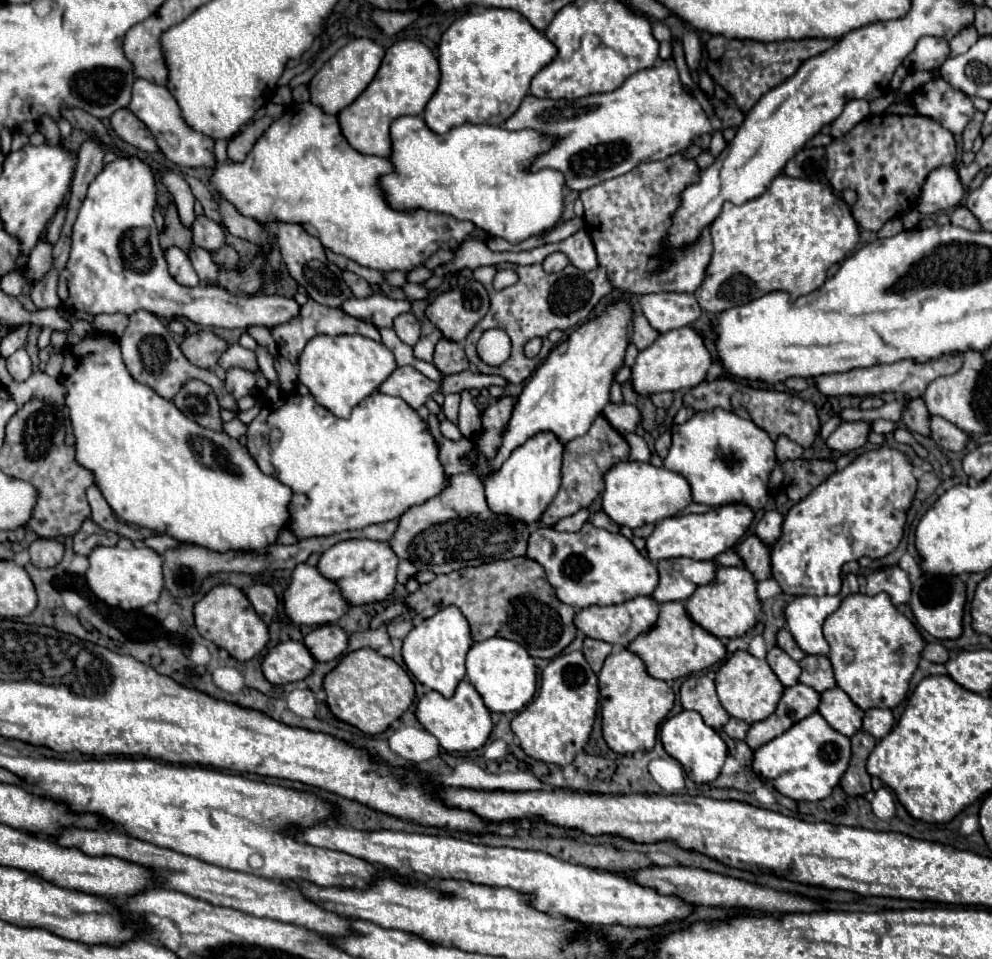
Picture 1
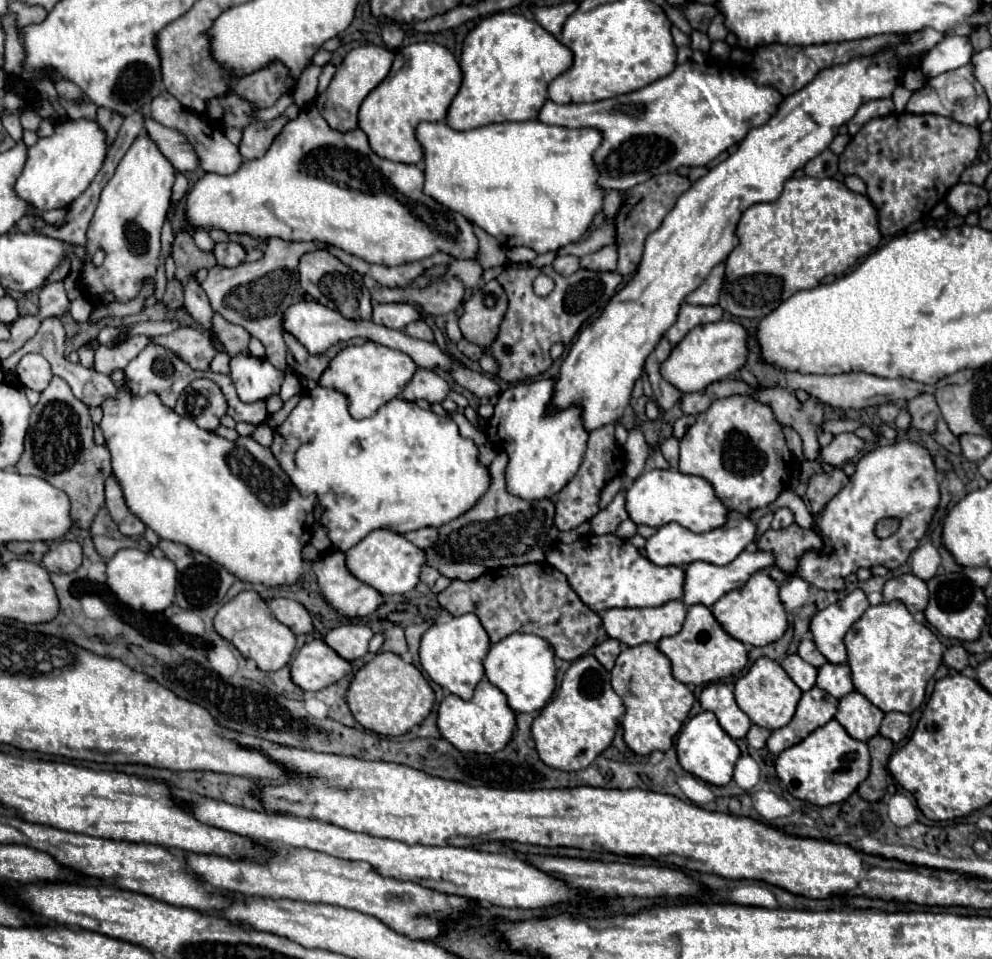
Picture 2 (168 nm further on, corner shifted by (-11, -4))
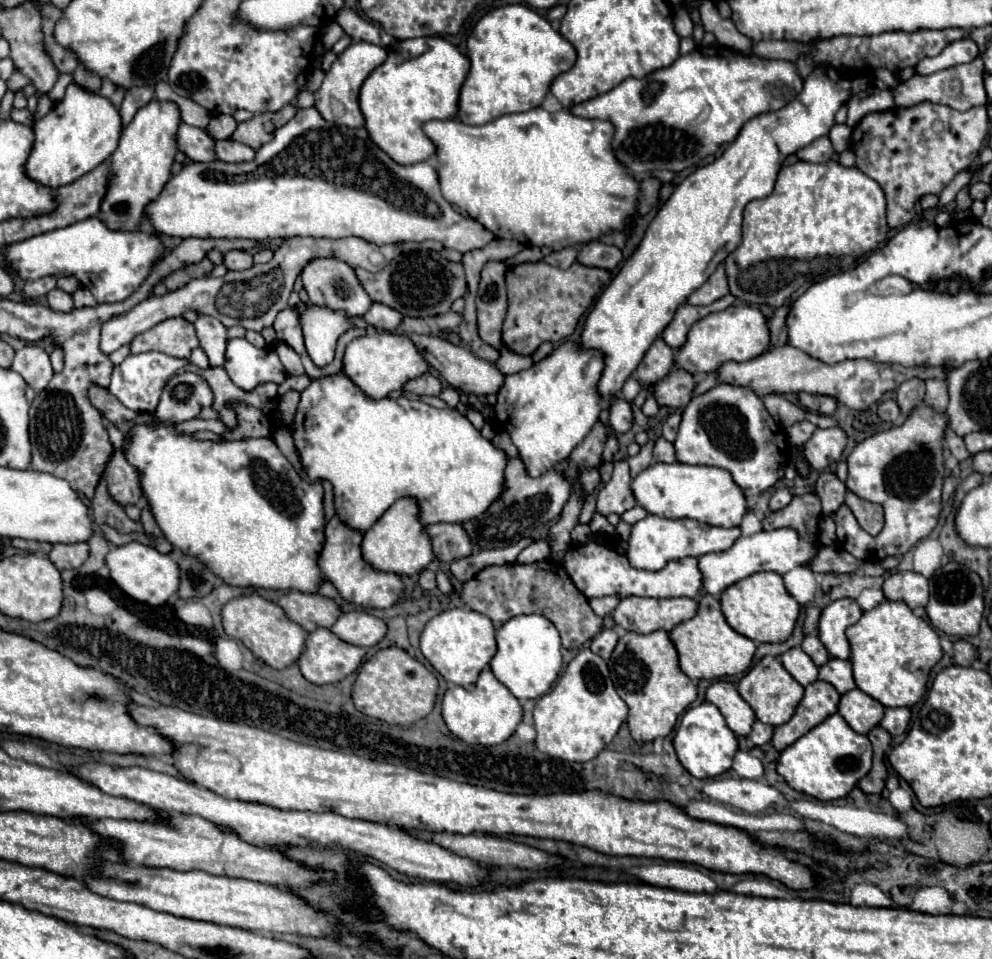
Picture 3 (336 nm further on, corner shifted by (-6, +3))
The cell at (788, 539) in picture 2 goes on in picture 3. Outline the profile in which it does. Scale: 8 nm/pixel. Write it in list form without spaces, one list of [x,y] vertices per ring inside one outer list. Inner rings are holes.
[[[804,494],[804,496],[794,496],[792,502],[784,510],[770,512],[762,520],[762,526],[764,526],[764,530],[792,528],[800,534],[802,540],[808,540],[812,544],[816,540],[820,516],[822,516],[822,512],[820,512],[818,496],[816,494]]]

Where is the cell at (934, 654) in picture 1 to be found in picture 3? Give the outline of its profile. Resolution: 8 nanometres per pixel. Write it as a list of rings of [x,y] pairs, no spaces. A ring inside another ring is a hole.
[[[956,640],[954,642],[954,654],[952,654],[952,662],[956,666],[970,666],[974,660],[974,646],[966,640]]]

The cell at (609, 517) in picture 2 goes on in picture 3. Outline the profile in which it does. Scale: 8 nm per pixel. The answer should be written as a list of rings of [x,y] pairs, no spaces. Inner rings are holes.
[[[616,460],[614,462],[614,474],[610,482],[600,490],[598,502],[596,502],[596,512],[602,516],[608,516],[612,512],[624,514],[626,510],[636,506],[636,500],[630,492],[630,470],[626,460]]]

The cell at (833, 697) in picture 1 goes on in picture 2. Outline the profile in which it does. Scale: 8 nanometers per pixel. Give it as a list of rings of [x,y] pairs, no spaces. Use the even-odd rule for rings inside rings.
[[[857,691],[845,695],[845,699],[839,701],[835,715],[845,731],[857,741],[869,741],[873,735],[877,735],[883,717],[885,713]]]

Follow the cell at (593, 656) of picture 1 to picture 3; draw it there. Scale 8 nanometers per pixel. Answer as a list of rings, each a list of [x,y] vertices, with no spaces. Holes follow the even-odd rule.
[[[604,628],[590,642],[590,650],[596,652],[602,660],[608,660],[610,654],[612,654],[612,650],[614,650],[614,646],[616,646],[616,642],[618,642],[616,630],[614,628]]]

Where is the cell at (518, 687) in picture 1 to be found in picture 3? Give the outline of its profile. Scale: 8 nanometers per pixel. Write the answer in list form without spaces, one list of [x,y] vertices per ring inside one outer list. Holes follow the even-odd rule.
[[[540,614],[516,616],[502,624],[496,630],[496,654],[490,660],[490,668],[494,676],[518,698],[540,698],[544,696],[552,682],[558,678],[562,670],[562,654],[560,654],[560,636],[556,626]]]

